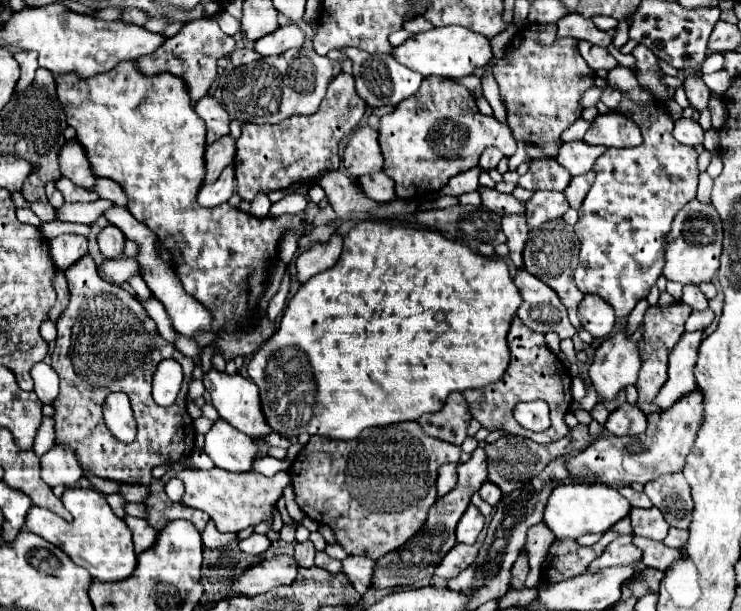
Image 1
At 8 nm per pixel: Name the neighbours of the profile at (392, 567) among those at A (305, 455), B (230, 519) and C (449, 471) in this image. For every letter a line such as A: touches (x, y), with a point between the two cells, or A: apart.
A: touches (413, 535)
B: apart
C: touches (455, 485)

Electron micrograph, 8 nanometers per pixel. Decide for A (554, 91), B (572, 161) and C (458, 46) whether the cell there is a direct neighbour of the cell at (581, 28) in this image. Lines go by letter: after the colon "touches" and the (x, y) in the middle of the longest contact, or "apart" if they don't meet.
A: touches (564, 36)
B: apart
C: apart

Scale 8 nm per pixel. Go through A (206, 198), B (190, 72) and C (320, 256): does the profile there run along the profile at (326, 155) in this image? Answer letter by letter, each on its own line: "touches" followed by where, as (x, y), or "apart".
A: touches (234, 177)
B: apart
C: apart

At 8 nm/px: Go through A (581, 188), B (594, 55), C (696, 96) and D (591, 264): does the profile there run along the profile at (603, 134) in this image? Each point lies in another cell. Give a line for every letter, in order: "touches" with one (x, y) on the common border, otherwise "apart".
A: apart
B: apart
C: apart
D: touches (636, 125)

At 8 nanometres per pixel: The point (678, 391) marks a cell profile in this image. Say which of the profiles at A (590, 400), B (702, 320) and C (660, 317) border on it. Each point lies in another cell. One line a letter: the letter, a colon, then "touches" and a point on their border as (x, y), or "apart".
A: apart
B: touches (694, 331)
C: touches (667, 367)

